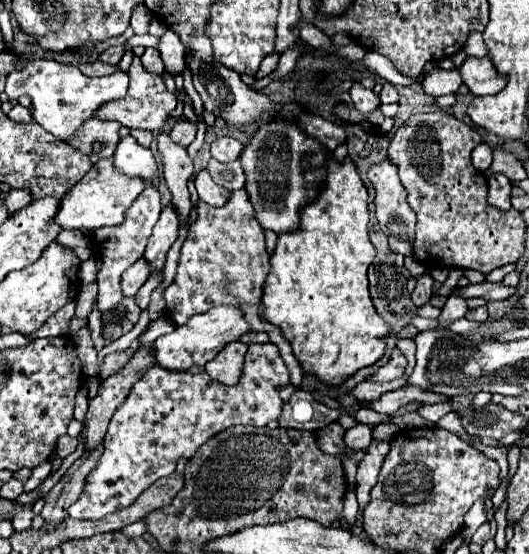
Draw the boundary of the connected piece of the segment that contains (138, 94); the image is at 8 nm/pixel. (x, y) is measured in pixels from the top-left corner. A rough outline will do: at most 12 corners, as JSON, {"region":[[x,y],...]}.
{"region":[[129,67],[129,91],[95,111],[103,121],[155,131],[177,107],[163,77]]}

